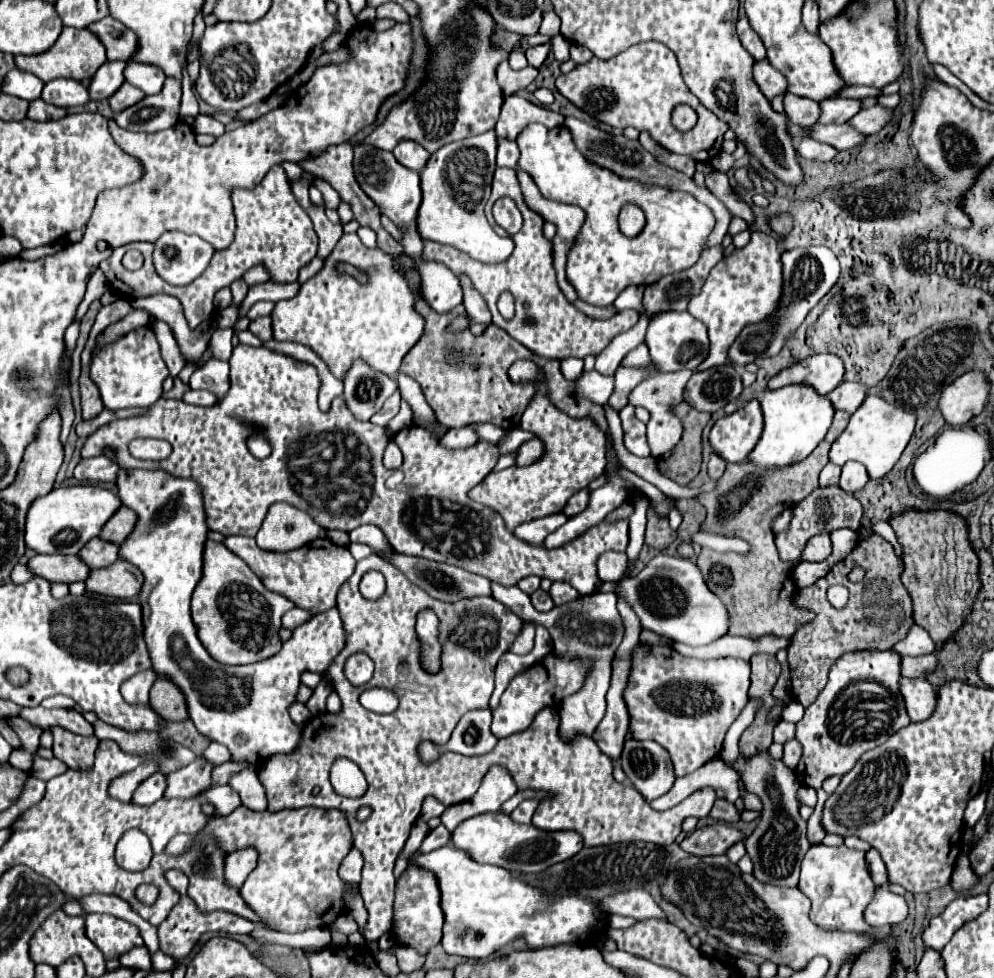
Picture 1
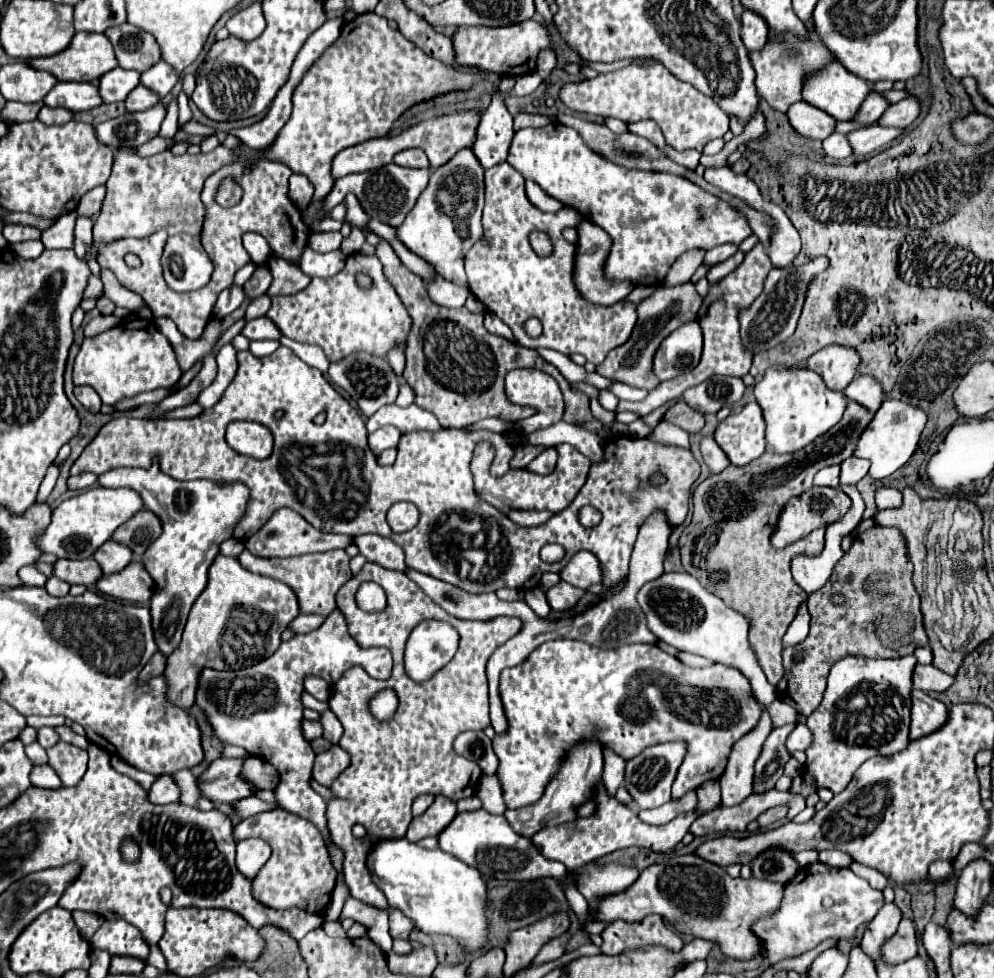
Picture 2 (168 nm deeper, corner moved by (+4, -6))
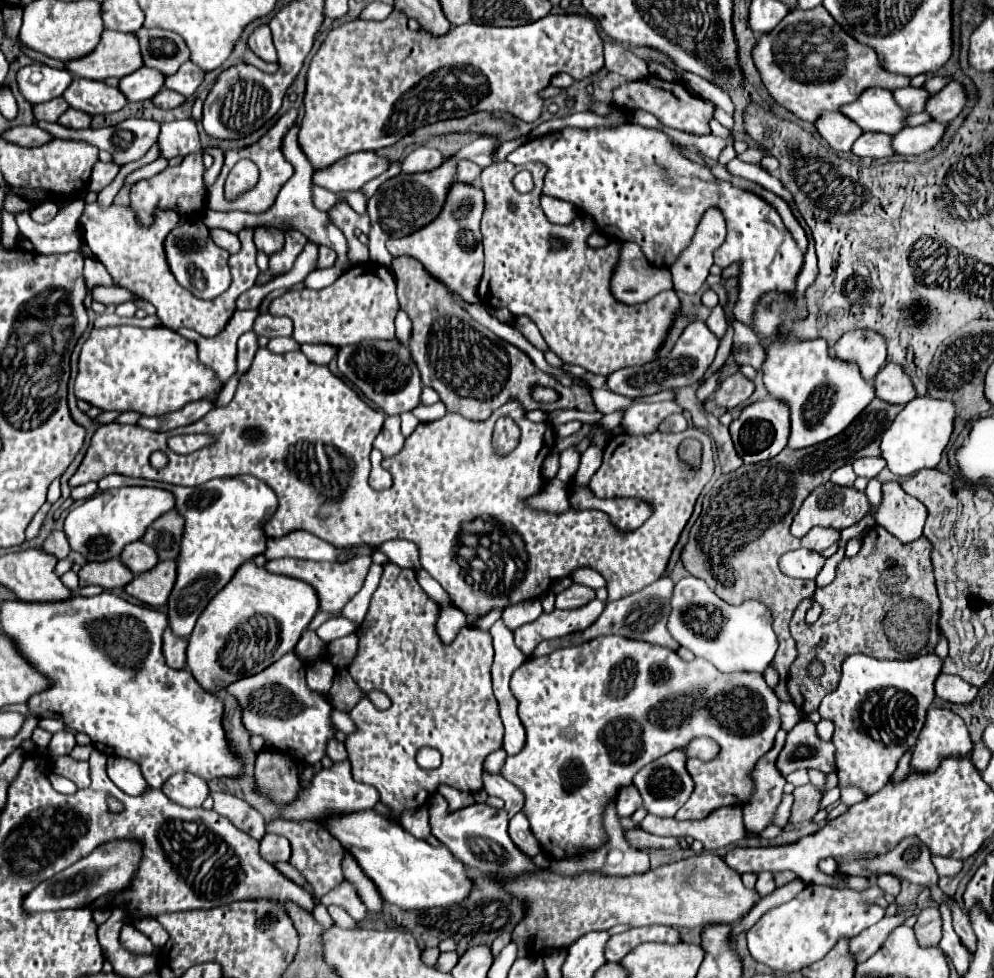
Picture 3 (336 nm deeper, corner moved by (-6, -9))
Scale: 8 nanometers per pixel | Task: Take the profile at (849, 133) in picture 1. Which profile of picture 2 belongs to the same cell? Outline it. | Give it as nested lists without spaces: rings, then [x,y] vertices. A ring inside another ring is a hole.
[[[868,126],[868,128],[858,128],[846,134],[852,152],[856,156],[866,156],[866,154],[874,154],[876,150],[880,150],[882,146],[890,144],[892,140],[900,138],[904,130],[896,130],[896,128],[882,128],[882,126]]]

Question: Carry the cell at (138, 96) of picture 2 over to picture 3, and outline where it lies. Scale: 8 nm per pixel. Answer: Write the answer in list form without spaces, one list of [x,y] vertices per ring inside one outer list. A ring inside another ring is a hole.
[[[162,89],[152,101],[154,101],[154,105],[158,105],[162,109],[176,109],[176,107],[180,107],[186,101],[186,97],[180,95],[180,93],[176,93],[176,91]]]

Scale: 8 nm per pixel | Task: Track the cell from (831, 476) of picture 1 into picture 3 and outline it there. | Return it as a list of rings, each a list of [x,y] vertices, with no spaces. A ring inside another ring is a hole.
[[[844,465],[844,467],[836,469],[836,471],[832,473],[832,477],[830,477],[832,483],[836,483],[836,485],[844,485],[844,487],[852,487],[854,479],[856,479],[856,473],[852,471],[852,465]]]

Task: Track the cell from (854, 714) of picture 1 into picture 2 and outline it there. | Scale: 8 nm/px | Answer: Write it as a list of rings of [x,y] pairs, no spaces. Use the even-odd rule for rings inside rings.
[[[846,656],[838,660],[828,676],[828,688],[820,706],[806,718],[812,732],[812,744],[806,748],[804,774],[816,780],[818,788],[830,788],[834,794],[848,786],[852,774],[872,756],[892,756],[908,746],[910,726],[910,690],[914,656],[868,660]]]

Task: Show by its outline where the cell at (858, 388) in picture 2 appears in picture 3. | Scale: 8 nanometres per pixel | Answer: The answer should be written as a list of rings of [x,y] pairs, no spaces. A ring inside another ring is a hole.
[[[886,363],[876,375],[874,387],[876,387],[876,397],[888,403],[904,405],[918,395],[910,381],[910,375],[898,363]]]

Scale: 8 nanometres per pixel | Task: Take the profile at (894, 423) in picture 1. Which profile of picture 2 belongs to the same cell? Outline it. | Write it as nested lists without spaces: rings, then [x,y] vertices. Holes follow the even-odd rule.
[[[886,398],[882,402],[882,406],[878,408],[878,412],[874,414],[872,422],[864,428],[864,432],[856,444],[854,456],[870,460],[870,476],[874,480],[888,478],[910,460],[910,456],[914,454],[914,450],[918,446],[924,424],[926,424],[926,414],[920,408]]]

